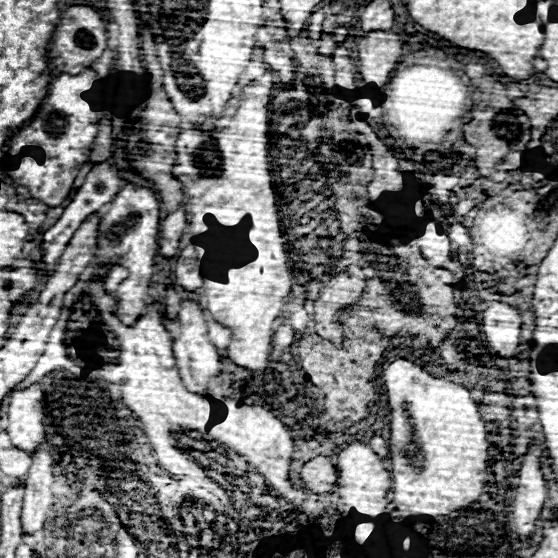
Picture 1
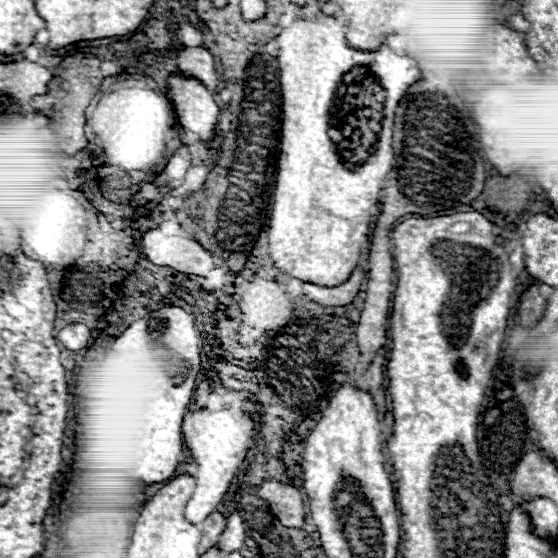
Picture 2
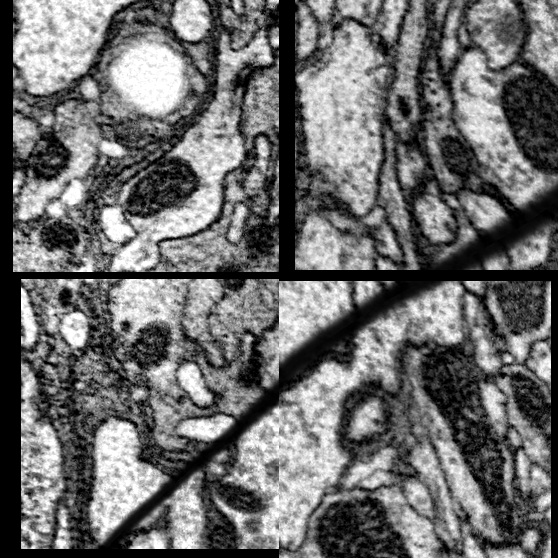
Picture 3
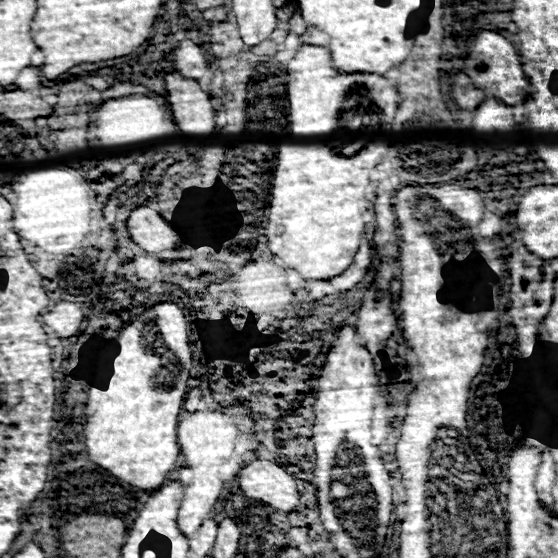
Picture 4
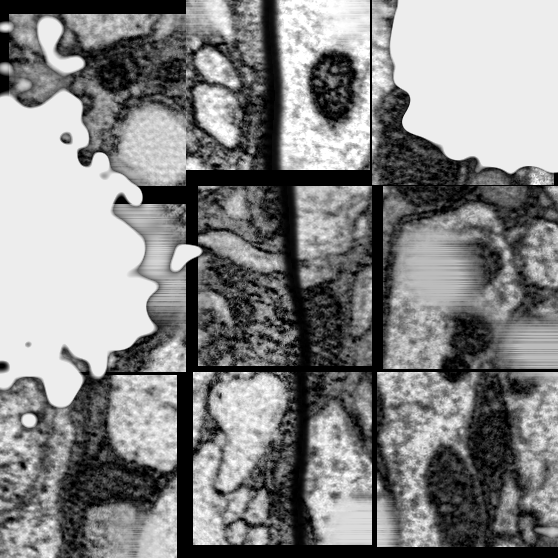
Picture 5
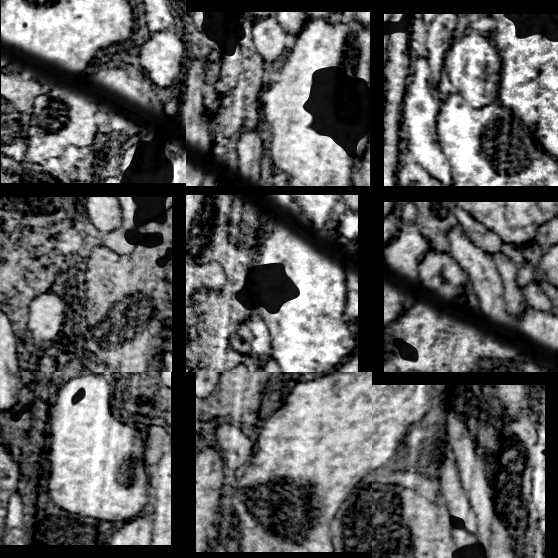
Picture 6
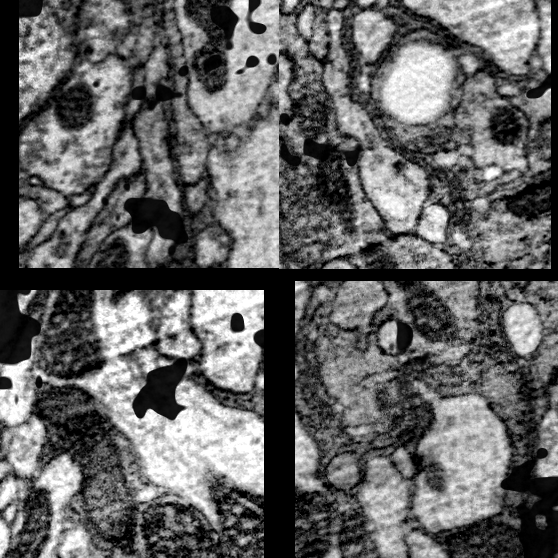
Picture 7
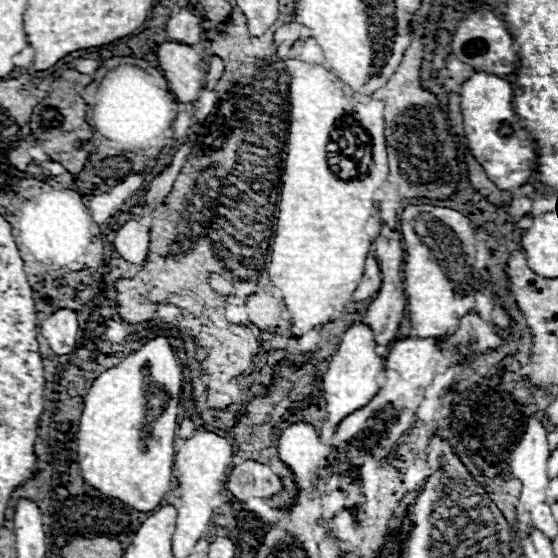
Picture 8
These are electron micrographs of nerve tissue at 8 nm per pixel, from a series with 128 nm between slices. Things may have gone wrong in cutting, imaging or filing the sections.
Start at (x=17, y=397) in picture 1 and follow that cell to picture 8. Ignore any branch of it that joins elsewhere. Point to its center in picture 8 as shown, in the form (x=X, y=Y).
(x=529, y=462)

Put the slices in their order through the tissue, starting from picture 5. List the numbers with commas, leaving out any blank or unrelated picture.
5, 2, 4, 8, 1, 7, 6, 3

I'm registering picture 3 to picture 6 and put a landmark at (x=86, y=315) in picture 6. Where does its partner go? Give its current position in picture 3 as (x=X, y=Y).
(x=118, y=329)

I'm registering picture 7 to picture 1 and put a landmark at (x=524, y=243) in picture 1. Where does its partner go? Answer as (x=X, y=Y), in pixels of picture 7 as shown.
(x=516, y=233)

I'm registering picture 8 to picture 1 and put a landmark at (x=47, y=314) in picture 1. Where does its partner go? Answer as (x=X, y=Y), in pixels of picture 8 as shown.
(x=510, y=314)

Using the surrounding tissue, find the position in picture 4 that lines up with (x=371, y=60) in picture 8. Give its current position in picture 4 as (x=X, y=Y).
(x=372, y=69)

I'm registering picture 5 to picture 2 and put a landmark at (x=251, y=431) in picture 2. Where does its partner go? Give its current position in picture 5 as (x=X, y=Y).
(x=274, y=417)

